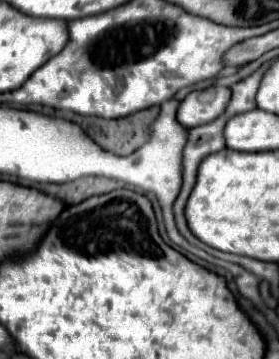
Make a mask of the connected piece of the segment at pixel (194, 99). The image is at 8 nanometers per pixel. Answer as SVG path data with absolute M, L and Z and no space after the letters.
M209 87L189 93L177 109L177 121L191 129L219 117L223 107L227 107L227 95L231 95L227 87Z

